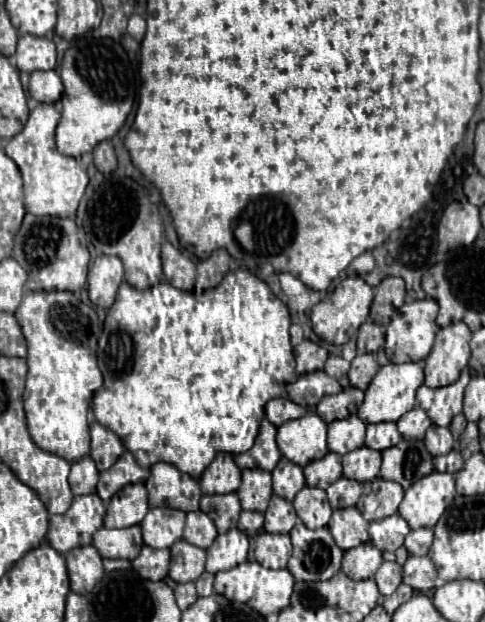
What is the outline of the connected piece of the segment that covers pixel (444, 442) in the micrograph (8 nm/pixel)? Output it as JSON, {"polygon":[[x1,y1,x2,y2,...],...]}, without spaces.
{"polygon":[[432,425,428,431,426,431,426,439,424,439,428,451,436,457,436,455,444,455,448,451,452,451,454,447,454,437,450,433,448,427,438,427,438,425]]}

